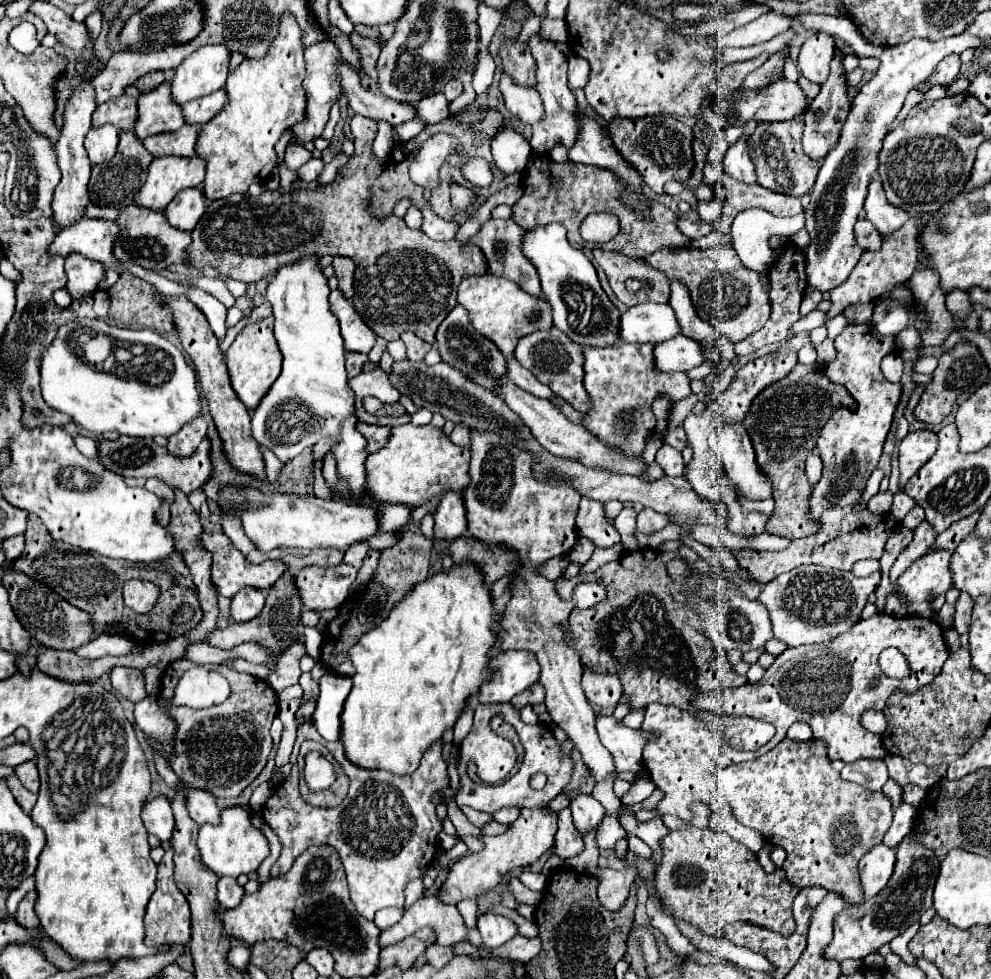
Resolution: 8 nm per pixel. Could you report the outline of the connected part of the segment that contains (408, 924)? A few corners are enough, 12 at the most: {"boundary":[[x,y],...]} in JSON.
{"boundary":[[420,898],[398,924],[380,932],[380,948],[428,926],[442,946],[482,944],[456,906]]}

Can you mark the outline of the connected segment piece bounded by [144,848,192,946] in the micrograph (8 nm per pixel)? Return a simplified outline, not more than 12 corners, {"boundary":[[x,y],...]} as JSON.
{"boundary":[[174,850],[158,864],[146,946],[190,940],[190,906],[174,884]]}

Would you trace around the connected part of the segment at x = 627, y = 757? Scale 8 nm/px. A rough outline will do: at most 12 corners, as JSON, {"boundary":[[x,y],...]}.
{"boundary":[[596,716],[600,742],[616,770],[636,774],[648,736],[614,716]]}

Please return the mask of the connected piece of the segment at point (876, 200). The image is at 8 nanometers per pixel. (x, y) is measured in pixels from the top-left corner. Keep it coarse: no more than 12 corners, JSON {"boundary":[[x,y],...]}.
{"boundary":[[878,176],[868,186],[866,218],[890,234],[910,218],[888,204]]}

